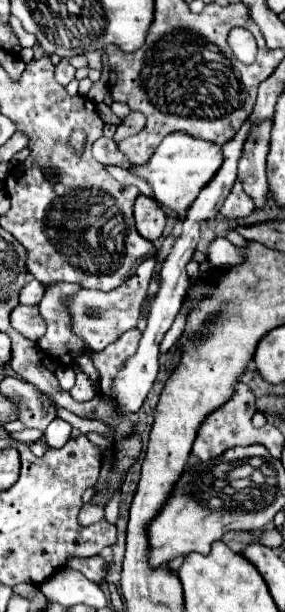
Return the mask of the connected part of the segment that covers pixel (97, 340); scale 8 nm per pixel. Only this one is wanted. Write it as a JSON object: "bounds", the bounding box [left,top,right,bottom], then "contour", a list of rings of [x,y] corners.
{"bounds":[71,256,157,350],"contour":[[[149,256],[149,258],[143,260],[143,264],[139,264],[137,272],[133,276],[129,276],[115,290],[109,290],[109,292],[81,290],[79,294],[75,294],[75,298],[71,300],[73,328],[75,328],[75,332],[79,332],[83,336],[83,340],[87,340],[87,344],[93,350],[103,350],[107,344],[115,342],[127,330],[137,328],[139,308],[141,308],[141,304],[143,304],[143,300],[147,296],[147,288],[149,288],[151,274],[153,274],[155,266],[157,266],[157,258]]]}

